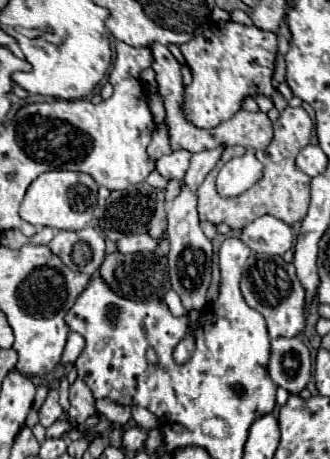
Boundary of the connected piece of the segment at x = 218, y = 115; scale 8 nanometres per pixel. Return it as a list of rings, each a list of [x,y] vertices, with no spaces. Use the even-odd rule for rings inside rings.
[[[232,21],[214,23],[202,35],[180,45],[180,51],[192,71],[192,83],[184,87],[184,113],[186,119],[200,129],[212,129],[230,119],[246,97],[266,95],[274,101],[274,107],[282,111],[288,103],[272,87],[272,71],[276,57],[276,35],[258,27],[246,27]]]

